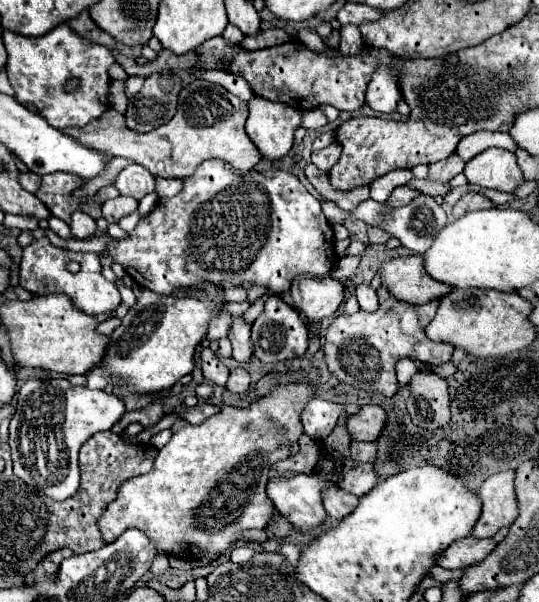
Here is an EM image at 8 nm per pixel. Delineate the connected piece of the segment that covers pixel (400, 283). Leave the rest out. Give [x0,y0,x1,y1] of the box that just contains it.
[376,256,452,304]

